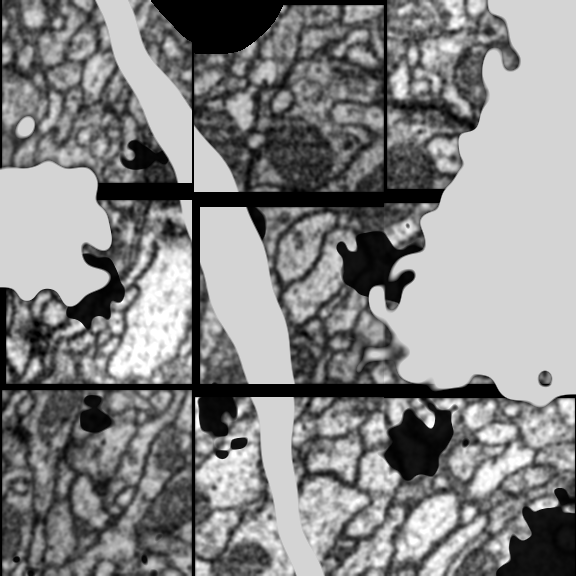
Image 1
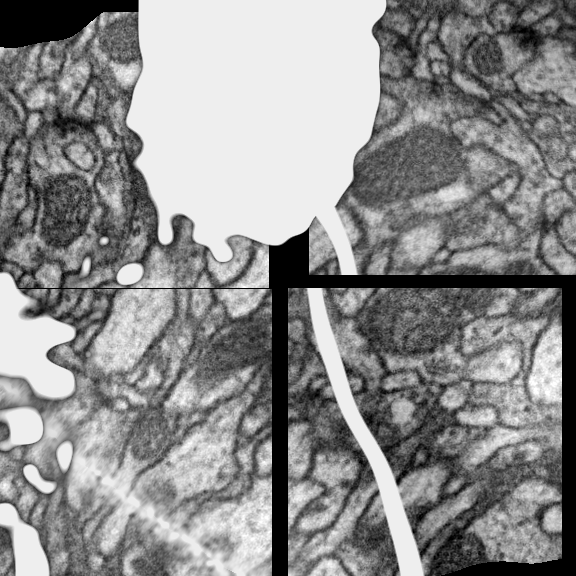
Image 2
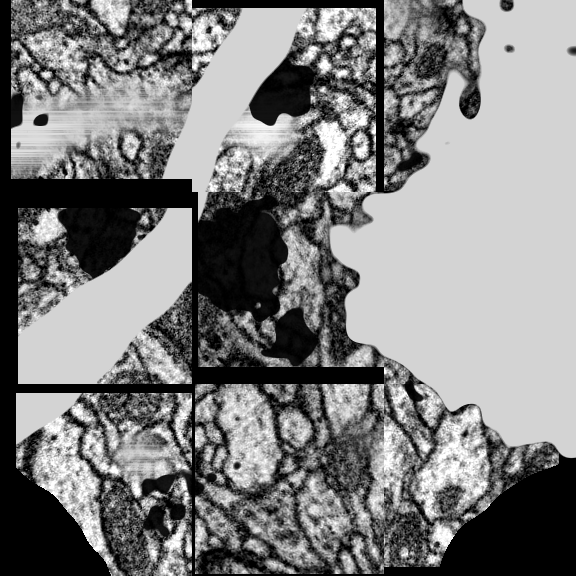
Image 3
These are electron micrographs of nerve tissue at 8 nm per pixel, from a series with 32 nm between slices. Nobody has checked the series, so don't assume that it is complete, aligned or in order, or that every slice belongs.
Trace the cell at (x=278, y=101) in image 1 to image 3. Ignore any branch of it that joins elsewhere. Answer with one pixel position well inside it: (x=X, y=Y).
(x=131, y=143)

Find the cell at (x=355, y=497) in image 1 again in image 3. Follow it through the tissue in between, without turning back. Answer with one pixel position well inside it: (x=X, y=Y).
(x=455, y=478)

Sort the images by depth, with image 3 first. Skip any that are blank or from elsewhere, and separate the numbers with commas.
3, 2, 1

